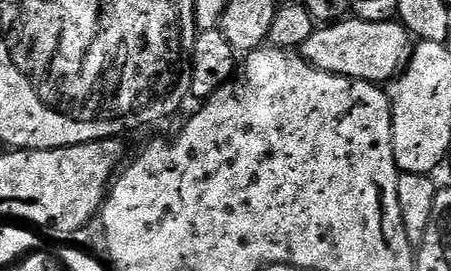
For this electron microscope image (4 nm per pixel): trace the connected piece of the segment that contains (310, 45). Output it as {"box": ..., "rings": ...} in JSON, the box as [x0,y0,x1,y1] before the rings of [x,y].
{"box":[300,18,415,84],"rings":[[[355,18],[341,19],[318,29],[300,47],[303,58],[324,72],[355,78],[361,82],[389,84],[401,75],[414,54],[415,39],[398,21],[374,22]]]}

